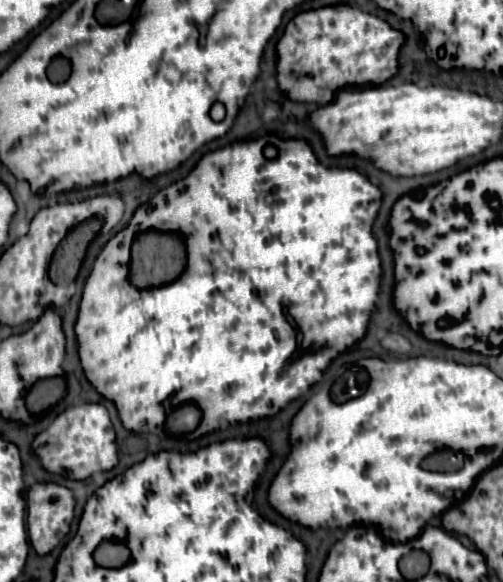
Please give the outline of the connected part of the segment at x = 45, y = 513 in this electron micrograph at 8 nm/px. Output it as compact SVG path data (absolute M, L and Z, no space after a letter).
M36 483L26 493L28 505L28 539L38 555L50 553L70 531L70 521L74 517L74 495L70 489L54 485L54 483Z

